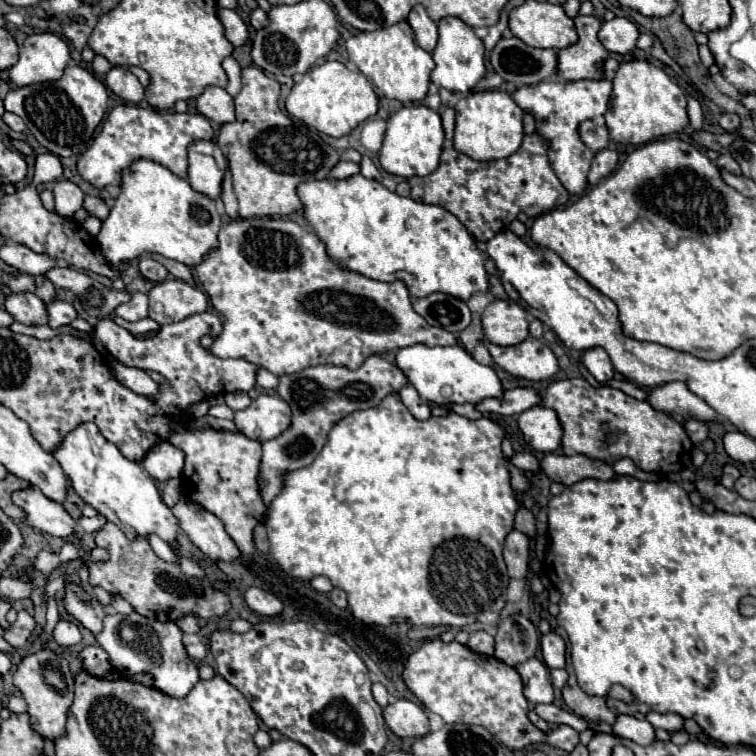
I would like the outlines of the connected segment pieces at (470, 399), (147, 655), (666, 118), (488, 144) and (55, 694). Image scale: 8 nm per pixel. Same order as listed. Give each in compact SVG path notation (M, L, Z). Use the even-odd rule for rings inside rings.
M412 345L398 349L396 353L396 365L408 375L410 383L418 389L420 397L424 401L436 403L436 405L452 405L452 403L480 403L484 399L500 399L504 395L502 383L496 375L496 371L488 365L478 363L470 353L466 353L460 345L452 347L426 347L426 345ZM444 387L450 391L446 393Z
M136 611L130 615L108 615L102 633L96 635L96 639L106 649L120 675L132 677L148 673L154 681L154 687L170 697L186 697L188 691L200 681L198 667L194 659L188 655L182 637L184 631L176 623L162 623L156 619L152 621L138 615Z
M648 61L622 63L612 83L614 89L604 117L614 141L640 145L662 135L680 133L684 127L688 127L690 121L686 113L686 97L682 89L660 67L654 67Z
M478 91L470 97L462 97L456 105L456 133L454 133L454 147L476 159L476 161L494 161L504 159L518 151L524 129L522 129L522 115L524 111L516 105L514 97L508 91Z
M42 647L40 651L26 655L14 673L14 685L20 689L28 703L28 713L30 713L30 723L32 727L48 739L56 739L64 735L64 725L66 725L66 713L68 707L72 705L74 697L74 675L70 671L68 661L56 653L50 647Z

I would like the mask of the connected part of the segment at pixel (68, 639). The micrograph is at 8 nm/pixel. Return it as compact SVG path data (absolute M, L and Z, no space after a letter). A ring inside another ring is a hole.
M60 621L54 627L54 637L60 645L66 645L66 647L72 647L72 645L80 643L80 639L82 639L78 627L74 623L66 623L66 621Z

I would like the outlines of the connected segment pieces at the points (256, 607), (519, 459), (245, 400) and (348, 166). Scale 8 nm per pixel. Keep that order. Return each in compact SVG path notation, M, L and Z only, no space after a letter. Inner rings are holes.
M260 587L246 589L246 603L252 611L256 611L258 615L266 615L266 617L274 617L282 611L282 601L270 591L264 591Z
M522 451L522 453L516 453L514 457L510 457L510 463L512 465L516 465L518 469L522 469L522 471L526 471L526 473L536 473L538 469L540 469L540 465L538 465L538 461L536 461L536 457L534 455L530 455L530 453L526 453L526 451Z
M234 391L234 393L224 393L224 399L226 399L226 405L234 411L240 411L244 407L250 405L250 397L244 393L244 391Z
M338 161L336 167L332 167L330 177L332 177L332 179L344 179L344 177L356 175L358 171L360 171L358 163L352 163L352 161Z

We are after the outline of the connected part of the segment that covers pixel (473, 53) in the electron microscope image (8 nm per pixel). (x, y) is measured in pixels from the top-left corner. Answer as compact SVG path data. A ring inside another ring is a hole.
M444 17L438 21L438 45L432 53L436 69L432 71L432 83L438 87L444 87L448 91L468 93L474 89L474 85L484 77L484 43L476 37L474 29L468 27L458 17Z

